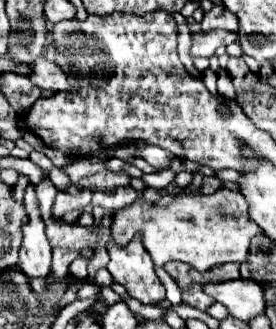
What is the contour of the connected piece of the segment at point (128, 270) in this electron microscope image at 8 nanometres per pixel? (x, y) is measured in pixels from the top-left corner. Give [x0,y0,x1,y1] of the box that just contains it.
[107,234,165,304]

